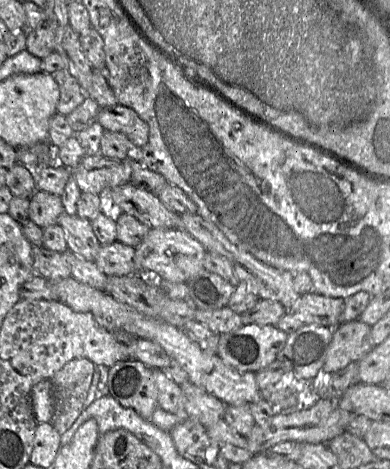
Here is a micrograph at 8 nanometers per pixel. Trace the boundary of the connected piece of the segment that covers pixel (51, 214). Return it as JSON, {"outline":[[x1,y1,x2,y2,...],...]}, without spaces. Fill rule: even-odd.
{"outline":[[37,190,31,196,31,202,29,206,29,219,41,228,45,228,58,223,58,218,64,211,65,210,62,199,59,195]]}

